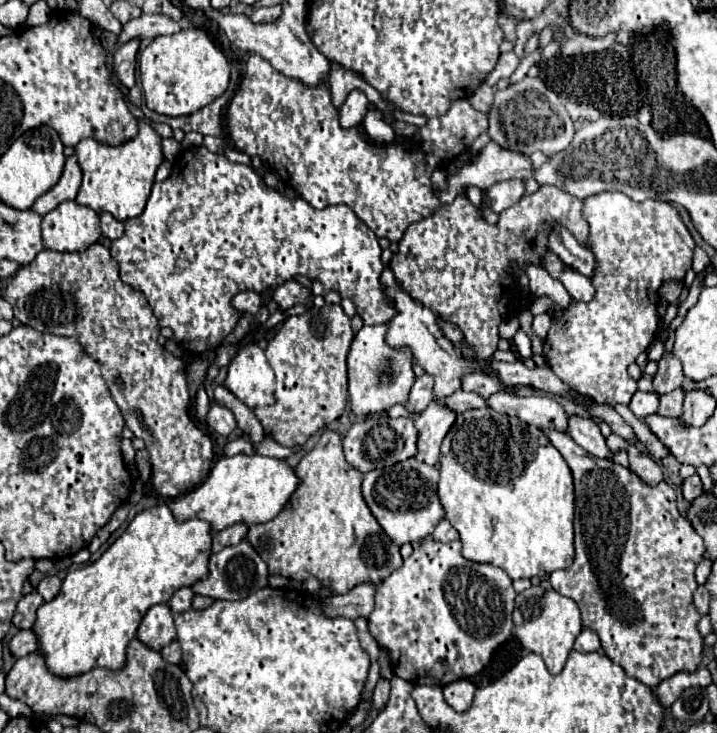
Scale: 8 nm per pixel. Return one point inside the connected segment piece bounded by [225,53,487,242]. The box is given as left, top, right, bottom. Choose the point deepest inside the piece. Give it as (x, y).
(295, 128)

